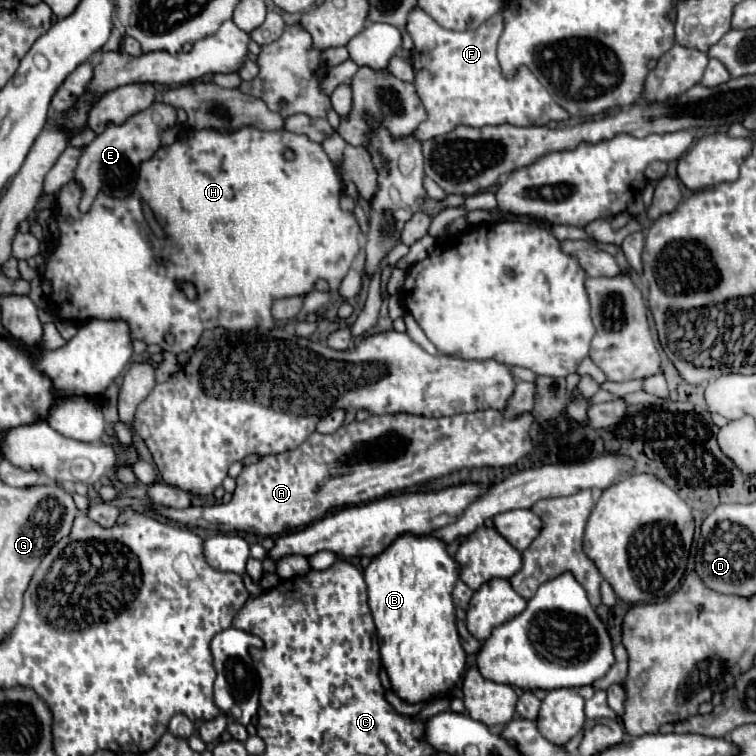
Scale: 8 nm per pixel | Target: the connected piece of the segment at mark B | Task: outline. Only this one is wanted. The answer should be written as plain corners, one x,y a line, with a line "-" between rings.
402,535
382,555
372,559
364,571
364,579
368,585
368,605
378,631
382,665
388,673
392,691
410,705
450,697
466,671
466,653
454,625
456,615
450,597
458,581
458,565
446,553
446,543
436,537

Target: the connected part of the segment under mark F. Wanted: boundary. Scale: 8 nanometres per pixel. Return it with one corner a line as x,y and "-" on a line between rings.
414,9
408,15
406,29
414,41
414,85
428,113
428,119
414,131
418,141
450,133
458,125
484,127
510,123
516,127
526,127
546,125
548,121
562,121
570,117
558,103
554,103
530,69
520,67
516,77
506,77
502,73
496,59
496,43
504,31
502,13
492,15
474,31
450,31
440,27
426,11

